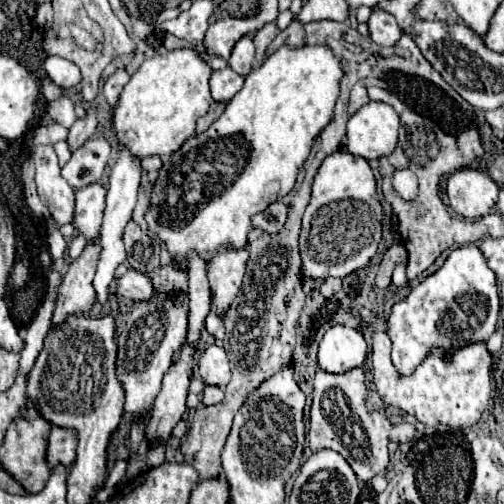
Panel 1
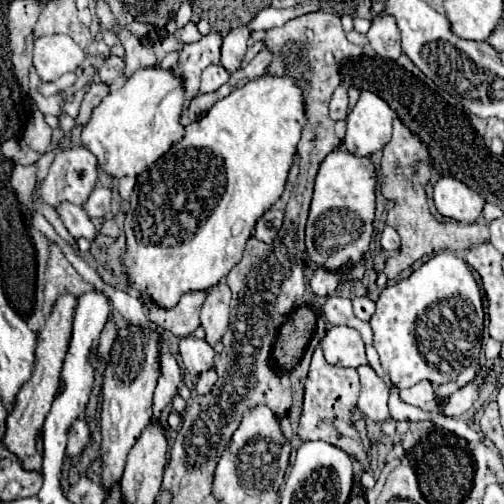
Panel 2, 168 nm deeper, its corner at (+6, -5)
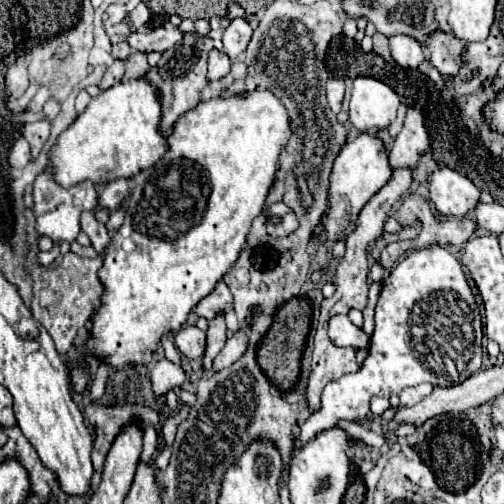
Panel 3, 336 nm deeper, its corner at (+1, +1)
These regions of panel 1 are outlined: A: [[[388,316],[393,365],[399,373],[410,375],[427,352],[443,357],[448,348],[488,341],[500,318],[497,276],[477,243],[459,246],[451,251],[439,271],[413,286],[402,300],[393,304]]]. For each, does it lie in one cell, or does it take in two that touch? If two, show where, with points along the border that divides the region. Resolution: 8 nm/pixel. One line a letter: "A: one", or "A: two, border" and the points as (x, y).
A: one

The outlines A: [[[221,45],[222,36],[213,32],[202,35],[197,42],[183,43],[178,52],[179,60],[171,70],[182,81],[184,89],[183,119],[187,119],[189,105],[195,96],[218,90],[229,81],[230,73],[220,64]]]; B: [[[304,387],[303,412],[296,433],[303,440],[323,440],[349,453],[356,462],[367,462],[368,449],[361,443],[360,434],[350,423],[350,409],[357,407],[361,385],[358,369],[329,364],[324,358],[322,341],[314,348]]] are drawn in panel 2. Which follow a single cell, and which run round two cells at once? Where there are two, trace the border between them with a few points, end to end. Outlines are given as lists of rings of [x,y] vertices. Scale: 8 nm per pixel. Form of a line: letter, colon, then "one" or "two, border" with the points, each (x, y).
A: two, border (219, 63), (207, 65), (202, 70), (199, 78), (200, 92)
B: one

